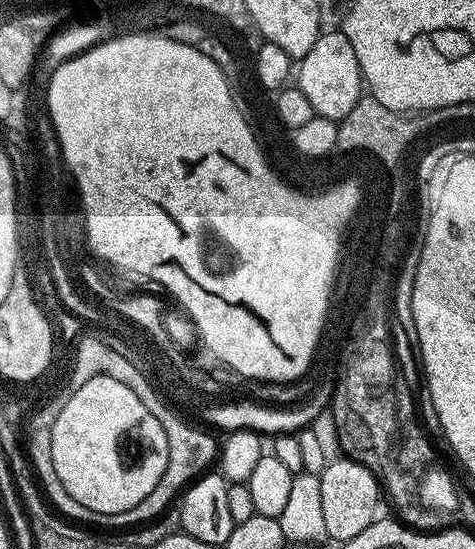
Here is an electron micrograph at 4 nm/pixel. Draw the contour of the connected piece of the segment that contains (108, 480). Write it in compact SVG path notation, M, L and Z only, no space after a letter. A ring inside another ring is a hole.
M101 375L87 376L84 387L73 390L62 404L60 415L48 438L50 444L49 468L64 483L64 491L88 511L116 515L137 505L143 505L158 492L160 475L168 466L163 431L157 429L150 412L143 407L131 388L115 379Z

